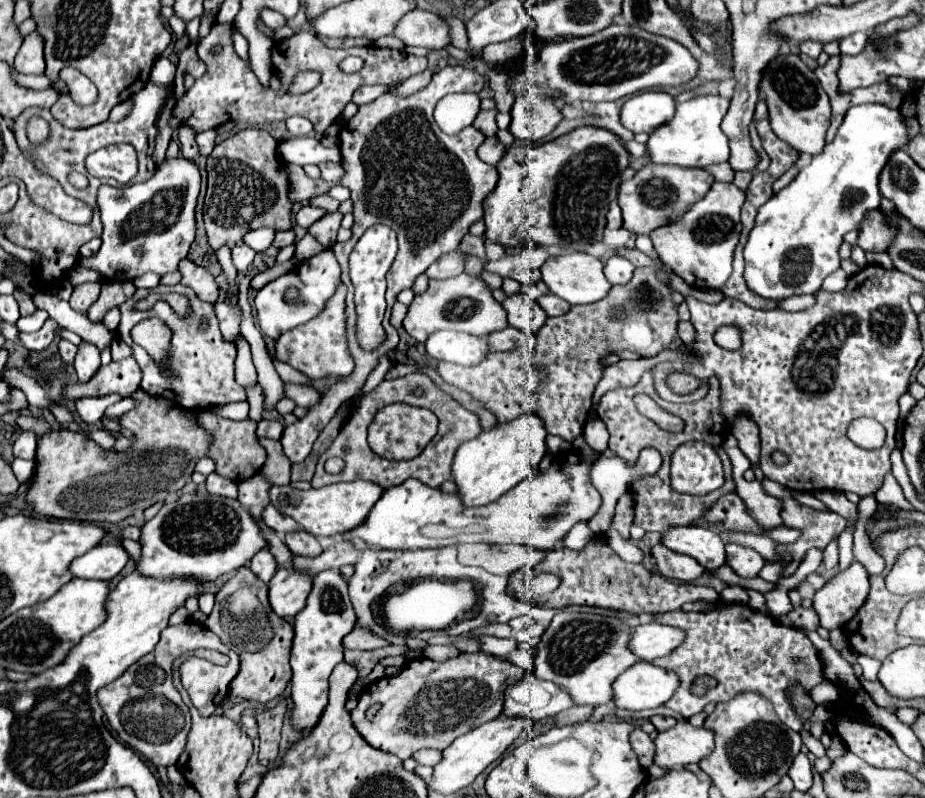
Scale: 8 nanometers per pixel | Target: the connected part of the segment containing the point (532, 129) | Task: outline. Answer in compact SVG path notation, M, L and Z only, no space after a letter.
M530 95L518 97L510 115L512 115L512 123L508 131L512 131L514 137L524 141L544 139L562 121L562 113L556 109L554 103Z

